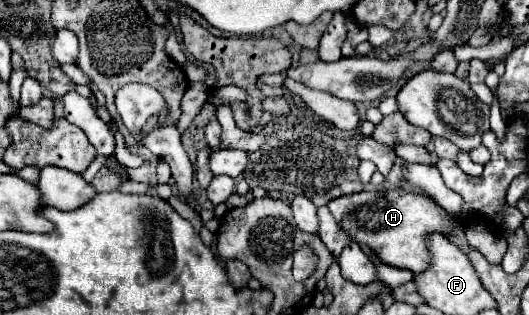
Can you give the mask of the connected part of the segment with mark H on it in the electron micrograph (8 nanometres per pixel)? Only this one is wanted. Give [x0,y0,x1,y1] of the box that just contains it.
[327,190,451,272]

